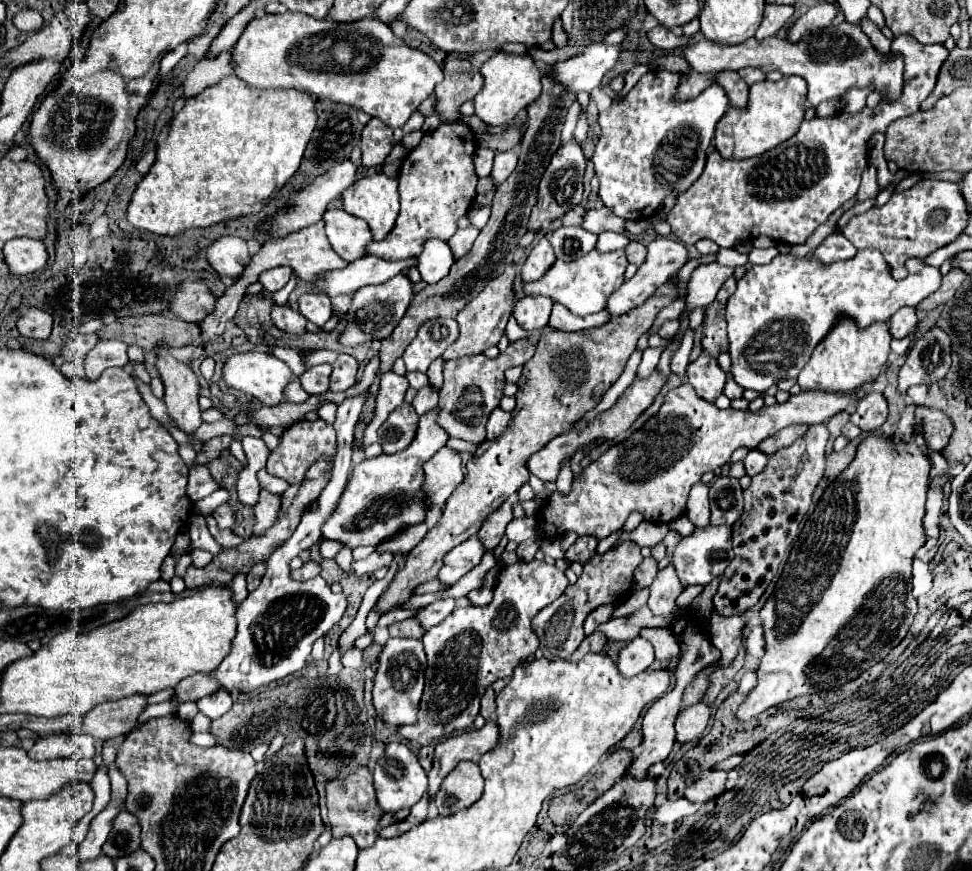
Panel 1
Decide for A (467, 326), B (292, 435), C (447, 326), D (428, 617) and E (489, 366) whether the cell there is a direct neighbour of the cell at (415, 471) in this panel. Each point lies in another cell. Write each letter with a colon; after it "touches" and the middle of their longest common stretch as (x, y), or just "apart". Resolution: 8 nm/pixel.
A: apart
B: apart
C: apart
D: apart
E: touches (439, 423)

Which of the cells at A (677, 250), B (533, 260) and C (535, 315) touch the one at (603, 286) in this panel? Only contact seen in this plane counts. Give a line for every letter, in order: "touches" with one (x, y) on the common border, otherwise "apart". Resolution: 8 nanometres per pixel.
A: touches (611, 294)
B: touches (542, 274)
C: touches (541, 295)

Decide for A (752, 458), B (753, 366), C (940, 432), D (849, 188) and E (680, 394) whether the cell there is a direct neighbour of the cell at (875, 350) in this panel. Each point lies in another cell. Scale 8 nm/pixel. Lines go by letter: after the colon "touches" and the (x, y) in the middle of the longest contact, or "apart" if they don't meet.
A: apart
B: touches (832, 328)
C: apart
D: apart
E: touches (832, 391)

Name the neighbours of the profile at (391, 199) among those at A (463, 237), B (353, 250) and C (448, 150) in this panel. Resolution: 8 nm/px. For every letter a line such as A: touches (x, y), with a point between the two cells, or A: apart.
A: apart
B: touches (362, 219)
C: touches (397, 215)

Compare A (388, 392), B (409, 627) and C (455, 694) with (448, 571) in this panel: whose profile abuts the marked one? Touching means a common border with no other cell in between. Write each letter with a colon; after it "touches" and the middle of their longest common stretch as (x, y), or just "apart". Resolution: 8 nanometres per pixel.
A: apart
B: apart
C: apart

